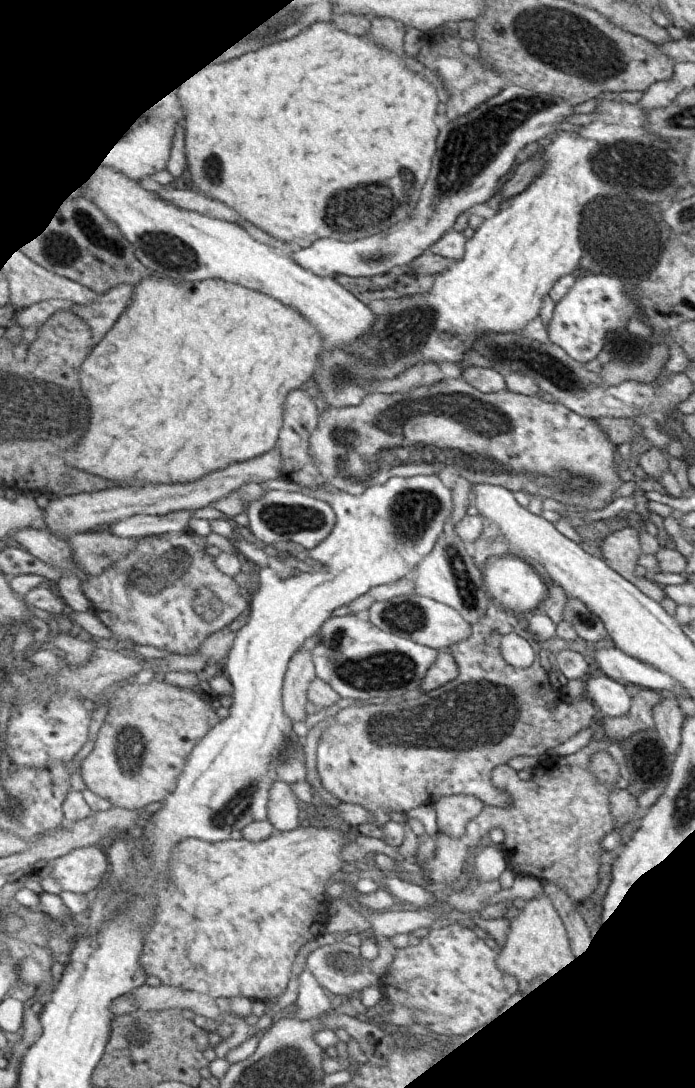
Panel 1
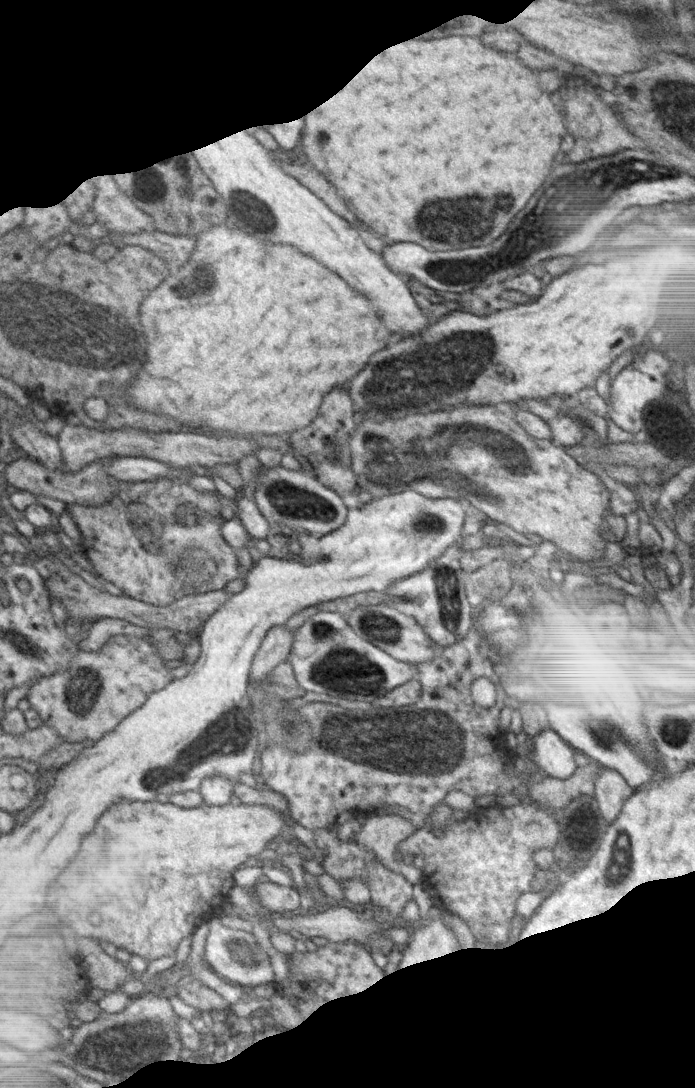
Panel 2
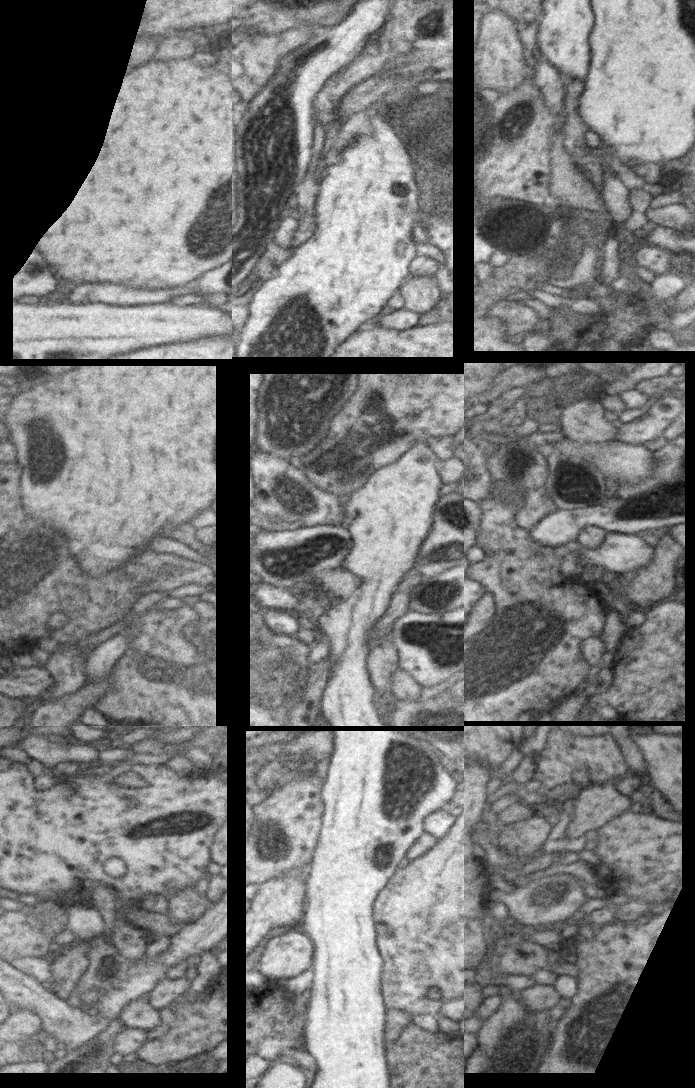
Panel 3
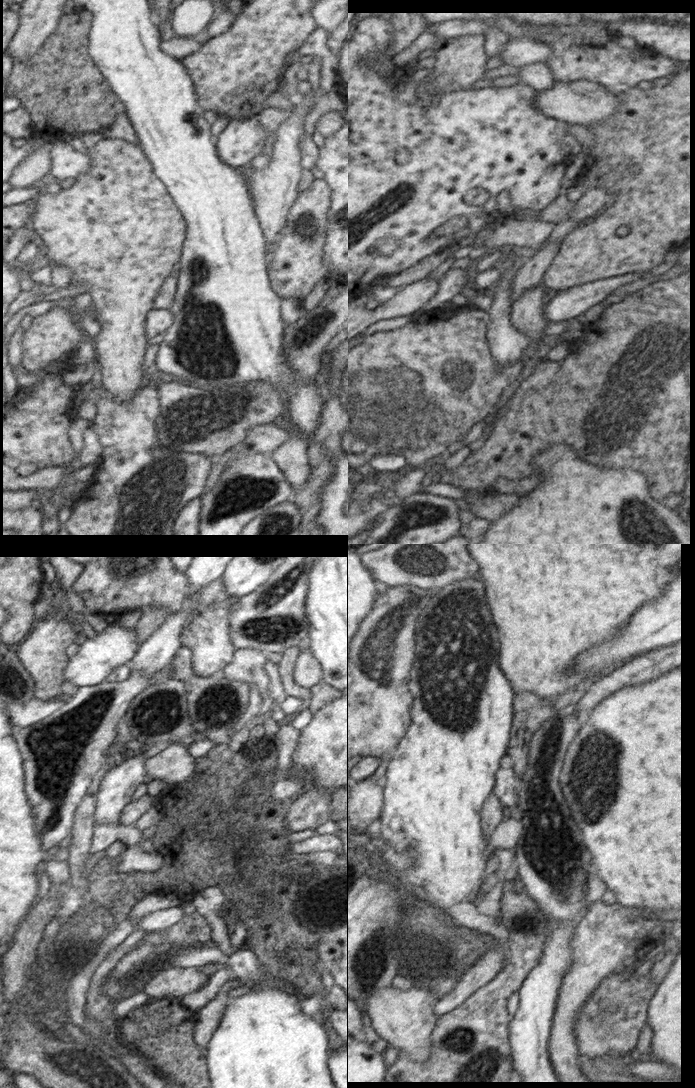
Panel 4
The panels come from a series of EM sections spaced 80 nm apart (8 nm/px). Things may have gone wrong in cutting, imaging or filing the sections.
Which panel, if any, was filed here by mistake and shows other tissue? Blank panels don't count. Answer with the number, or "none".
none

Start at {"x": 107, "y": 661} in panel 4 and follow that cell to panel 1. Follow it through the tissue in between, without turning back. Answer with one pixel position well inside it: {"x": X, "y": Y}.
{"x": 609, "y": 697}

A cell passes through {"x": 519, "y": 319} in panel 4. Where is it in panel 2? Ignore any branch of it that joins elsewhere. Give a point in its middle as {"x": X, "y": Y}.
{"x": 78, "y": 446}

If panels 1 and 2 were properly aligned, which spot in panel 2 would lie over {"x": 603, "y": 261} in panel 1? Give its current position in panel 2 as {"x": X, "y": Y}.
{"x": 669, "y": 339}

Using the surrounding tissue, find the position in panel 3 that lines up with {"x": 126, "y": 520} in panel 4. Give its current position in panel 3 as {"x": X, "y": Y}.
{"x": 534, "y": 648}

